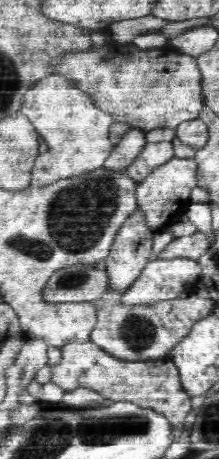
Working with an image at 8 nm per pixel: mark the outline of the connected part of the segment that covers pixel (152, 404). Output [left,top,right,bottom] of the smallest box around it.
[51,339,192,443]

